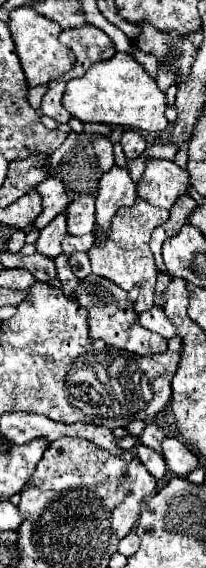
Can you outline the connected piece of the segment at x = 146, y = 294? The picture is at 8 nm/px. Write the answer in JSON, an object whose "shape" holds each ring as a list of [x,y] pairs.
{"shape":[[[138,197],[132,207],[118,209],[118,213],[112,219],[110,231],[106,231],[106,239],[102,243],[94,243],[88,251],[92,271],[96,275],[102,275],[102,277],[114,281],[118,287],[122,287],[126,291],[130,291],[134,285],[140,285],[140,295],[134,305],[136,313],[150,309],[154,303],[154,285],[156,285],[158,273],[156,273],[156,263],[154,263],[154,255],[148,247],[148,241],[150,241],[152,229],[166,223],[166,219],[168,219],[166,209],[154,207]]]}

